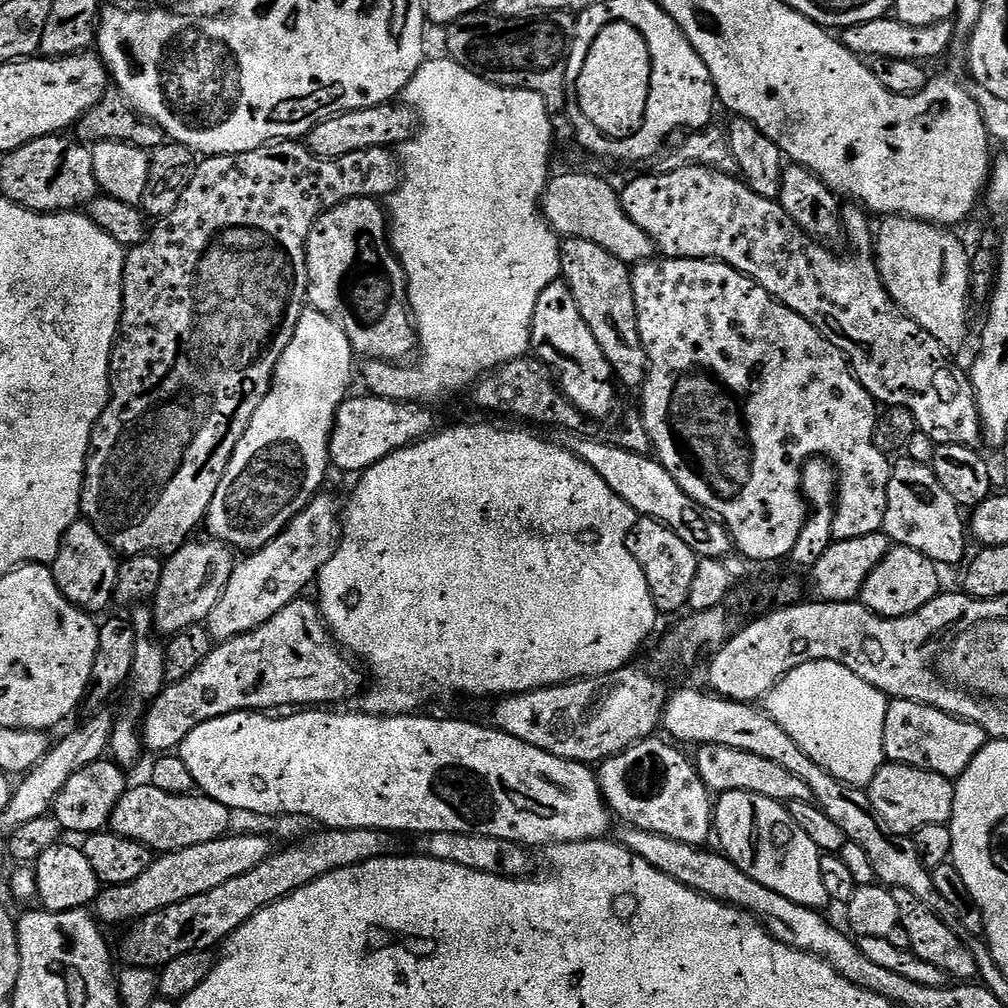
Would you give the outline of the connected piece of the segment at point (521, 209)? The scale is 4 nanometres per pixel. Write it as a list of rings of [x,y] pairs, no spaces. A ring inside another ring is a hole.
[[[450,58],[444,60],[425,59],[424,63],[414,74],[414,78],[410,78],[410,82],[404,87],[402,93],[403,103],[407,104],[416,114],[418,127],[415,133],[408,140],[403,141],[398,148],[398,159],[402,169],[402,179],[400,185],[396,187],[395,192],[386,200],[386,215],[388,218],[388,238],[392,246],[392,252],[400,260],[400,265],[404,267],[404,277],[408,279],[408,306],[410,315],[414,321],[416,335],[418,337],[418,357],[420,361],[417,364],[409,363],[405,366],[400,362],[389,362],[386,360],[368,360],[364,368],[364,384],[369,393],[374,396],[381,396],[387,400],[398,400],[401,402],[432,402],[428,400],[440,400],[443,396],[452,396],[455,392],[460,392],[463,388],[471,389],[481,378],[494,371],[495,368],[501,368],[504,364],[509,364],[511,360],[521,359],[531,349],[532,346],[532,319],[534,318],[534,306],[538,306],[538,294],[542,294],[542,290],[546,290],[546,286],[550,286],[556,280],[561,279],[560,275],[560,241],[561,237],[546,222],[542,211],[542,201],[544,198],[544,187],[548,185],[550,179],[550,171],[548,172],[548,159],[552,156],[552,144],[554,145],[554,133],[552,131],[552,115],[548,112],[546,102],[538,94],[534,94],[530,90],[522,90],[521,88],[504,88],[500,84],[494,84],[491,80],[485,78],[479,71],[462,66],[458,62],[454,62]]]

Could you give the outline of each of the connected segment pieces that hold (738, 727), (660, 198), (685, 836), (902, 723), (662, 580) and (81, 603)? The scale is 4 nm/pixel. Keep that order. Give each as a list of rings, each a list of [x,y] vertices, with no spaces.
[[[680,688],[669,695],[668,705],[664,707],[662,728],[669,732],[667,735],[677,745],[734,746],[734,750],[746,750],[750,754],[770,758],[770,762],[778,762],[778,766],[790,770],[790,774],[802,778],[802,782],[810,786],[813,801],[820,805],[822,811],[830,814],[830,819],[835,824],[842,826],[848,841],[862,846],[862,850],[870,854],[874,874],[881,885],[889,889],[910,890],[910,894],[922,898],[926,906],[934,909],[944,919],[946,926],[958,933],[964,932],[964,922],[954,910],[954,906],[950,906],[950,902],[946,902],[946,898],[942,898],[942,894],[934,890],[934,878],[922,858],[918,858],[915,839],[884,827],[878,819],[878,810],[874,810],[874,802],[870,802],[863,787],[843,784],[841,780],[822,770],[822,766],[818,766],[814,758],[807,756],[798,746],[798,742],[794,742],[794,738],[790,738],[790,734],[786,734],[786,730],[782,730],[782,726],[778,726],[778,722],[774,722],[774,718],[770,718],[763,707],[742,700],[725,700],[723,696],[704,692],[699,692],[696,688]]]
[[[690,164],[686,168],[679,168],[673,172],[656,172],[651,175],[640,176],[637,180],[630,181],[625,188],[621,187],[619,189],[620,205],[622,206],[622,210],[626,210],[630,222],[634,222],[634,226],[638,226],[641,230],[646,230],[648,237],[656,243],[656,251],[661,257],[670,260],[720,260],[723,264],[737,268],[745,276],[761,284],[779,304],[784,304],[790,310],[794,310],[794,314],[806,318],[806,322],[810,322],[810,326],[817,328],[846,357],[848,363],[852,365],[852,373],[856,375],[856,381],[869,392],[873,400],[887,407],[905,407],[906,410],[910,410],[910,413],[916,419],[917,429],[926,433],[935,445],[953,444],[954,446],[976,448],[983,441],[984,431],[982,430],[982,422],[978,414],[978,402],[976,401],[974,386],[972,385],[969,373],[965,369],[963,372],[958,365],[951,364],[948,361],[949,353],[941,348],[938,338],[934,338],[934,334],[922,330],[922,326],[918,326],[918,322],[914,322],[909,316],[904,315],[892,300],[892,295],[884,288],[880,271],[876,268],[874,224],[868,221],[870,219],[869,213],[863,207],[848,206],[852,208],[845,207],[843,209],[842,232],[845,237],[848,235],[848,244],[856,252],[850,253],[849,256],[835,256],[828,249],[831,247],[825,246],[821,241],[814,240],[804,233],[794,222],[794,218],[790,218],[790,214],[786,214],[786,210],[780,203],[762,198],[762,194],[754,194],[754,190],[750,190],[747,184],[735,175],[726,172],[717,172],[714,168],[703,168],[701,164]]]
[[[653,738],[630,746],[624,752],[611,756],[598,768],[600,793],[613,813],[616,812],[631,827],[641,828],[654,834],[666,834],[674,842],[686,842],[699,848],[707,845],[714,836],[714,796],[702,782],[695,763],[683,756],[681,749],[667,739]]]
[[[892,700],[886,710],[884,755],[894,764],[905,764],[949,778],[959,778],[966,766],[970,766],[978,750],[987,746],[989,739],[982,726],[969,720],[959,720],[957,716],[946,714],[934,706],[909,700]]]
[[[641,516],[637,519],[635,526],[628,532],[628,549],[630,554],[634,554],[634,562],[642,566],[642,574],[646,574],[646,582],[650,586],[650,594],[656,603],[657,613],[680,612],[688,608],[690,598],[690,585],[694,583],[694,570],[698,570],[698,557],[682,538],[674,530],[670,530],[662,522],[658,522],[649,516]]]
[[[78,518],[66,530],[60,543],[60,553],[50,565],[54,578],[58,582],[58,590],[75,608],[83,612],[97,614],[107,613],[108,603],[113,603],[118,582],[120,560],[117,553],[104,541],[99,528],[93,526],[89,520]]]

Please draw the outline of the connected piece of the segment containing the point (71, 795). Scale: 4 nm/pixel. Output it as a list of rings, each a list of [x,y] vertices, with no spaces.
[[[108,758],[95,760],[90,766],[82,766],[82,770],[78,770],[78,774],[70,774],[66,786],[62,786],[51,815],[56,817],[65,833],[77,832],[80,838],[91,832],[105,831],[111,825],[114,806],[118,806],[122,794],[130,787],[130,781],[124,776],[127,776],[125,769]]]

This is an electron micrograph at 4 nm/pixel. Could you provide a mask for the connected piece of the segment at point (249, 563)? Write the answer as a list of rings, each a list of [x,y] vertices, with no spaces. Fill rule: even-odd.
[[[318,494],[314,497],[304,507],[304,511],[299,512],[284,527],[282,534],[278,534],[278,538],[274,538],[266,546],[259,548],[257,552],[245,555],[244,561],[241,564],[239,561],[233,567],[230,582],[226,582],[226,590],[222,594],[222,598],[214,606],[214,610],[208,615],[206,621],[208,633],[212,635],[213,641],[233,640],[236,636],[241,636],[258,626],[262,626],[270,618],[274,618],[274,614],[278,614],[278,610],[282,610],[282,606],[286,606],[290,601],[297,599],[303,593],[300,591],[311,580],[313,583],[319,577],[320,571],[324,569],[326,562],[330,562],[330,558],[340,545],[342,535],[342,508],[336,505],[334,497],[324,495]]]

